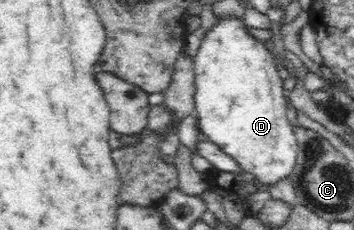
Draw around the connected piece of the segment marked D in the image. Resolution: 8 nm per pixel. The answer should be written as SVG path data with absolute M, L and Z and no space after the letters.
M216 16L219 20L214 24L210 30L207 31L206 37L202 40L201 47L197 50L194 57L194 112L197 122L197 127L204 135L207 141L216 144L225 154L228 154L237 164L241 167L242 172L249 172L255 176L254 181L262 188L275 186L279 180L285 180L287 176L293 172L295 168L295 159L297 158L297 139L293 134L293 128L287 118L287 103L285 102L285 95L283 92L284 81L277 73L277 59L267 50L265 44L261 40L255 39L251 33L247 33L247 26L244 25L243 19L237 17L220 17Z

